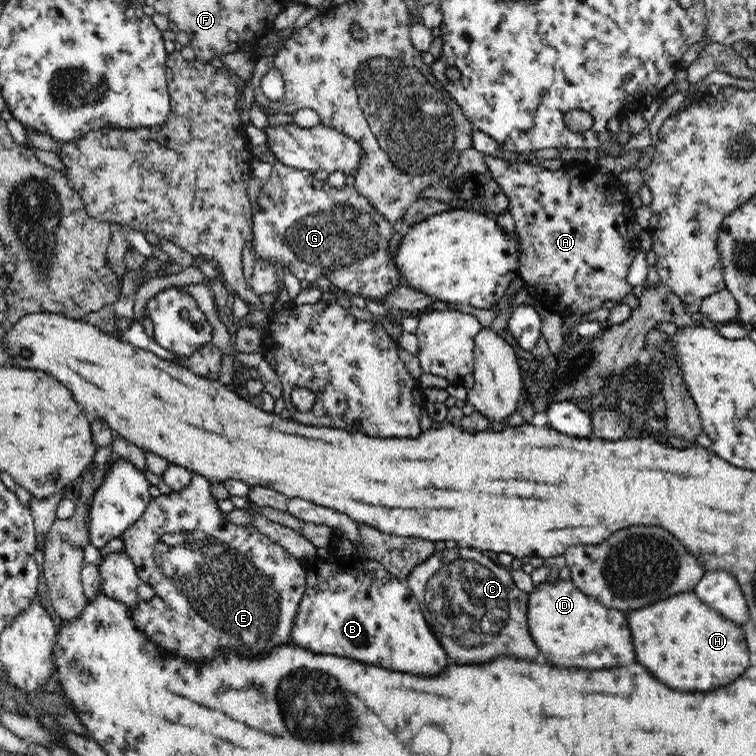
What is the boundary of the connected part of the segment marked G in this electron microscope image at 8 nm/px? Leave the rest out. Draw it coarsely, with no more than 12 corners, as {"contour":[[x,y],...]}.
{"contour":[[275,161],[256,258],[382,301],[396,223],[355,186]]}

